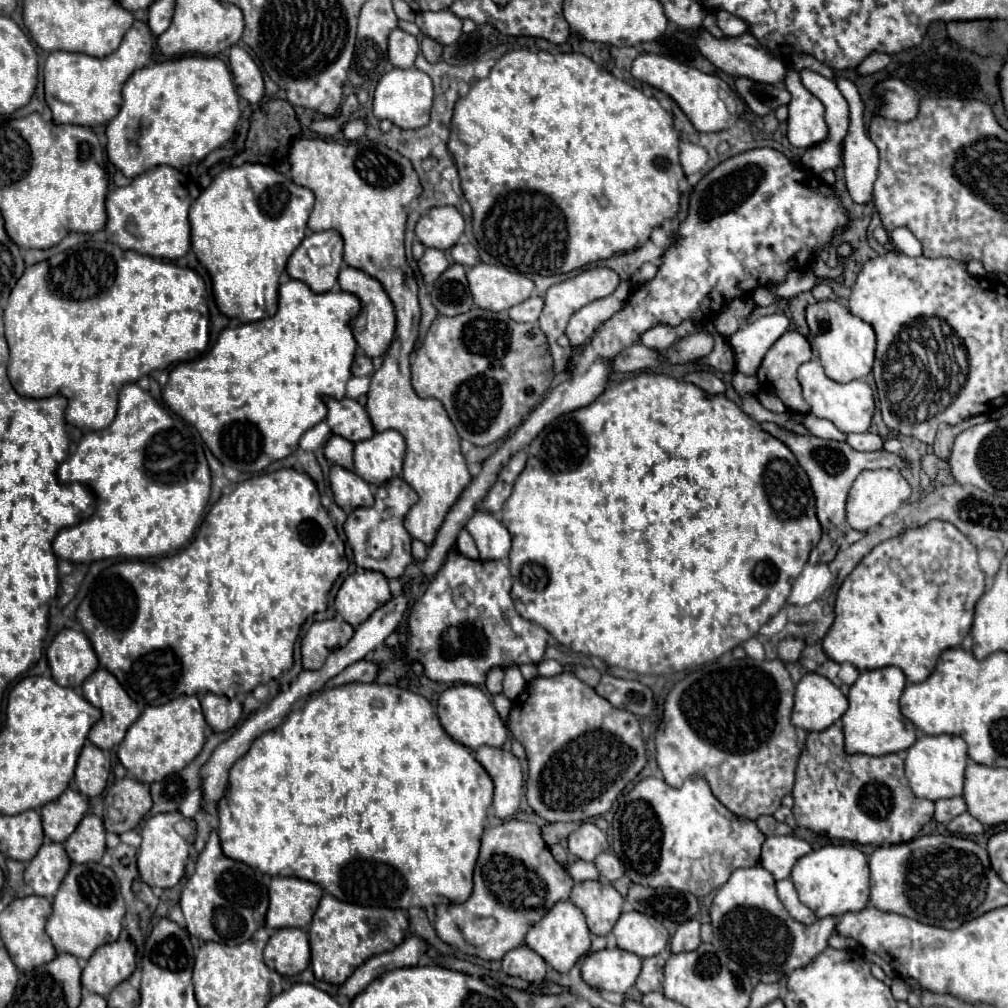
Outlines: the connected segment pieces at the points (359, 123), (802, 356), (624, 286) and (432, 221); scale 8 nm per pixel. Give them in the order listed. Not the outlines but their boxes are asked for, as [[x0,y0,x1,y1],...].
[[343,119,367,141],[757,331,811,415],[565,281,629,347],[415,207,463,251]]

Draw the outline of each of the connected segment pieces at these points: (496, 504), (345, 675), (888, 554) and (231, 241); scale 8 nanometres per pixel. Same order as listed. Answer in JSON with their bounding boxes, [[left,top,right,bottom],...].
[[483,481,511,513],[327,659,379,687],[823,519,985,683],[189,163,313,323]]

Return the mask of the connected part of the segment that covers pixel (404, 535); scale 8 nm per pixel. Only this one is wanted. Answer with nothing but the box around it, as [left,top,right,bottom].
[345,477,417,579]

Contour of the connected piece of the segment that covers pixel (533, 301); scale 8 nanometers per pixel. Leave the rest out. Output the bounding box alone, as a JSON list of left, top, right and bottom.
[509,295,543,323]

